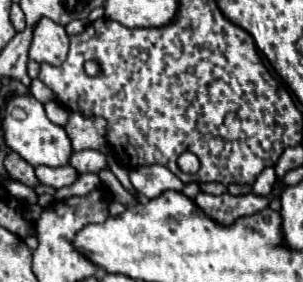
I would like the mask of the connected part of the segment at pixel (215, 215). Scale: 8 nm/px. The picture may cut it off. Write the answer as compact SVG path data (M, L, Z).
M200 192L194 198L194 204L198 204L198 208L210 220L214 220L216 224L230 226L230 224L234 224L242 216L252 216L252 214L264 210L268 206L270 198L272 196L260 198L260 196L254 196L254 194L246 194L246 196L232 196L232 194L212 196L212 194Z

